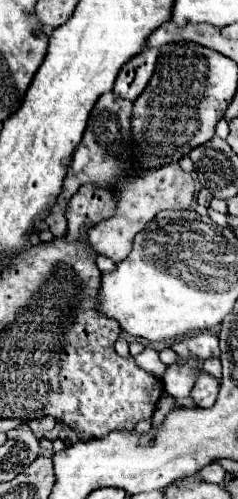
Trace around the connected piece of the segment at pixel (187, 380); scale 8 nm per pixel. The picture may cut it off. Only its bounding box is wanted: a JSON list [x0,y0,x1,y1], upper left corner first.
[164,364,198,398]

